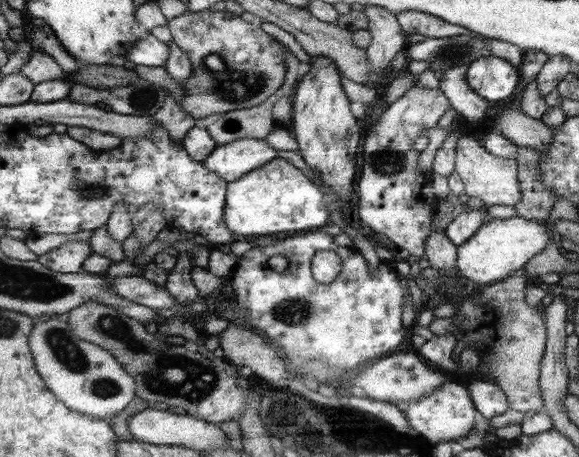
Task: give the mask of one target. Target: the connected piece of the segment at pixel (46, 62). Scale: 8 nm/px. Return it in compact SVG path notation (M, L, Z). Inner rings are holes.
M35 49L29 57L29 63L23 65L20 71L31 82L38 84L53 80L67 80L68 75L61 65L49 54Z

